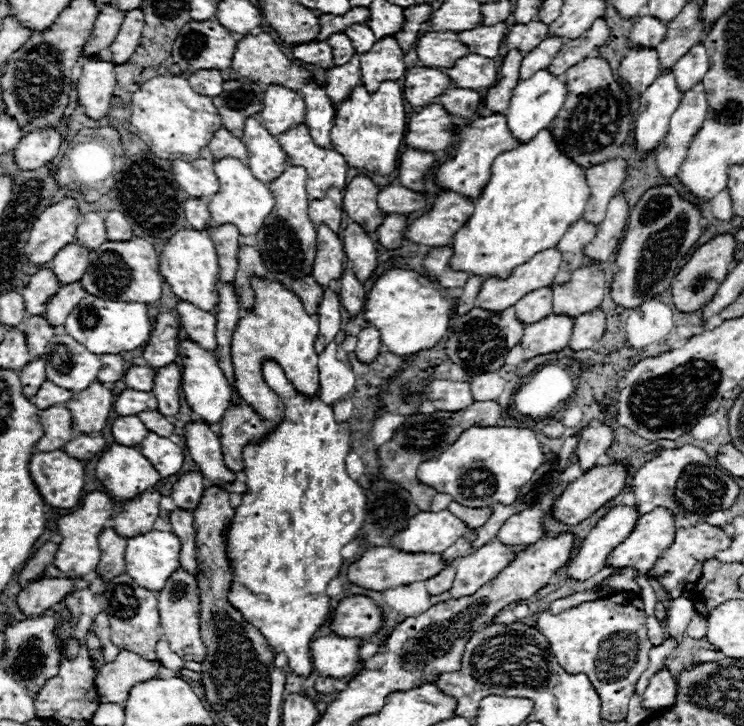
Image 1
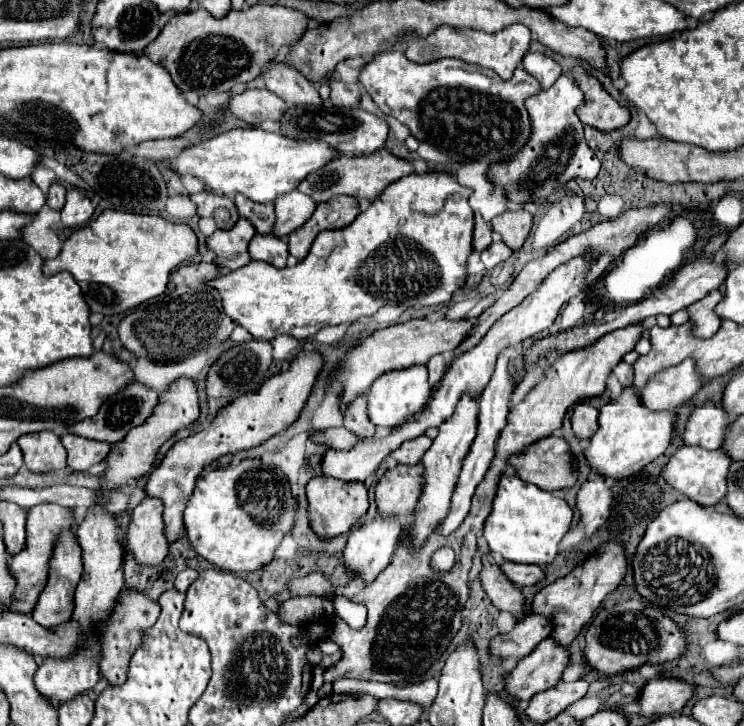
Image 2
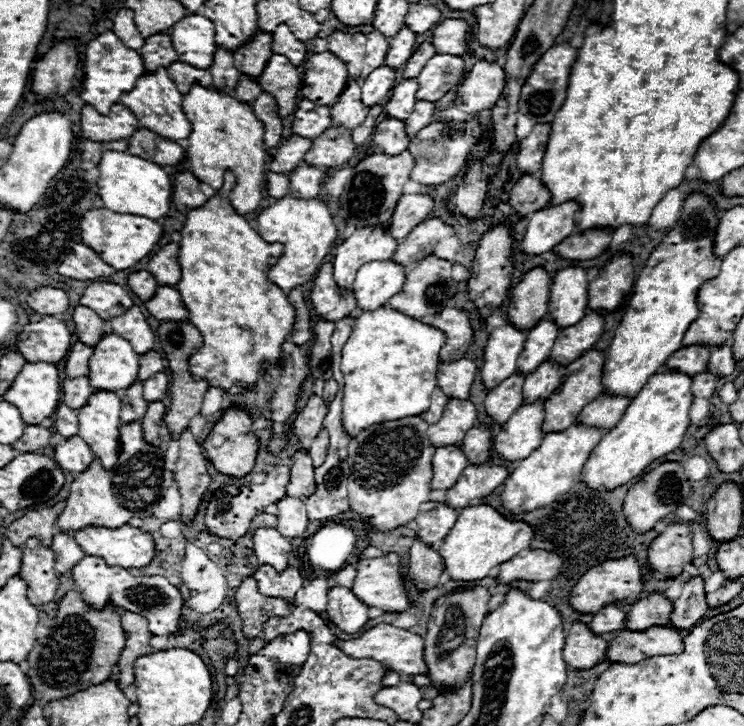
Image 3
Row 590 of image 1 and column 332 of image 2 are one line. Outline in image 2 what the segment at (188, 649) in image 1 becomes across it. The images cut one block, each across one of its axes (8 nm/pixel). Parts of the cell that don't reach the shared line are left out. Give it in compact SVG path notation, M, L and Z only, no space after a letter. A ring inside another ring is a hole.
M380 148L374 154L366 154L366 156L338 156L336 160L332 160L332 164L326 164L324 168L318 168L316 172L310 172L302 182L300 182L300 192L310 196L316 204L328 202L334 196L346 194L346 196L354 196L354 198L368 198L374 200L388 184L392 184L394 180L400 180L402 176L412 174L414 168L412 164L408 164L402 158L396 158L394 154L386 152L386 148Z

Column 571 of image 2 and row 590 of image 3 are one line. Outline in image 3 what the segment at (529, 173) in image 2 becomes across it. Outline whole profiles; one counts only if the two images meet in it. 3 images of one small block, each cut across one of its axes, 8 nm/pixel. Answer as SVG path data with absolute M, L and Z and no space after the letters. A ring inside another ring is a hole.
M84 556L84 560L72 570L72 578L80 598L96 610L104 610L106 604L114 604L116 608L136 612L148 620L148 630L154 636L172 636L182 630L184 596L164 576L132 576L126 568L106 566L100 558Z

